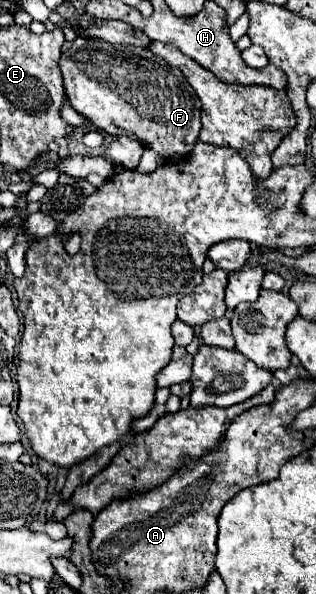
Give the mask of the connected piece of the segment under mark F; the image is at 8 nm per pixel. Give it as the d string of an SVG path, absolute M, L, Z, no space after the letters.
M77 36L73 42L63 42L61 58L57 64L63 74L63 86L69 104L99 130L111 136L137 138L145 146L153 146L153 150L163 158L171 158L175 154L185 156L193 148L193 142L197 140L201 130L201 100L185 80L181 70L169 66L151 50L135 46L117 46Z

